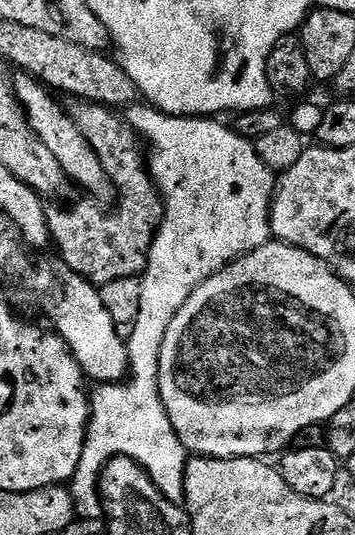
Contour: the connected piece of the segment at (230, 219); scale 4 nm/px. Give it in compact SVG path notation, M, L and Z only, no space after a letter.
M135 104L129 107L128 121L132 129L148 143L148 165L150 174L154 178L154 183L158 186L158 192L162 195L162 204L164 213L162 216L162 226L158 230L158 234L154 238L154 243L150 249L150 259L146 265L144 275L144 289L142 299L140 300L140 317L136 319L136 328L132 332L126 344L126 351L130 353L130 368L128 377L121 384L102 384L97 387L98 391L93 391L90 399L90 424L86 431L86 443L84 444L84 452L80 456L80 464L76 468L74 477L68 483L68 489L72 500L74 501L74 513L79 519L84 518L102 518L102 495L100 493L100 479L102 477L102 468L112 461L114 458L131 458L144 467L150 473L150 478L156 484L156 488L160 488L160 492L167 498L169 502L181 503L186 497L186 464L188 461L188 451L186 445L180 440L180 436L172 428L172 420L168 416L168 412L162 403L162 397L158 391L158 373L160 372L160 348L164 344L164 336L168 332L168 324L176 316L176 312L180 312L180 308L184 308L184 304L188 300L188 296L192 296L192 292L196 292L196 288L200 284L204 284L204 280L208 280L213 274L219 274L220 271L235 262L237 258L244 254L251 254L256 248L260 248L264 243L271 241L270 233L270 203L274 201L274 187L276 185L276 175L264 164L264 160L260 160L260 156L256 156L256 148L253 142L250 142L244 136L240 136L229 125L226 126L225 121L215 120L210 116L195 116L193 118L175 118L172 114L164 114L160 110L155 110L149 104Z

